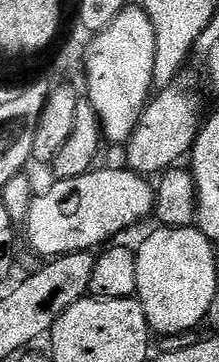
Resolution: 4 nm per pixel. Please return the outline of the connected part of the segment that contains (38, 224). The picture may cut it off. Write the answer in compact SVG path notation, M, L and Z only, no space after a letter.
M95 167L76 179L55 180L51 189L33 198L27 213L24 228L31 247L42 259L53 259L69 253L94 251L113 242L117 233L153 214L155 186L146 181L149 180L143 174L131 173L125 167Z

